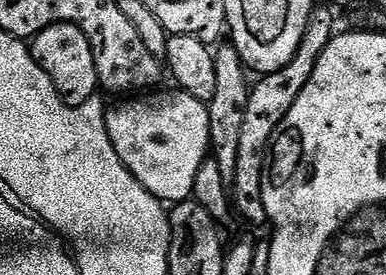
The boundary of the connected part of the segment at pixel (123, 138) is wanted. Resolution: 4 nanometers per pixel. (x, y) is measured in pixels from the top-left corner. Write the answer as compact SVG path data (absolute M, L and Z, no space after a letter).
M172 87L162 93L149 91L144 95L129 95L118 105L109 105L105 111L105 133L111 139L119 159L131 171L131 175L152 197L162 203L186 200L193 191L193 177L198 166L210 156L209 106L195 99L186 89Z

